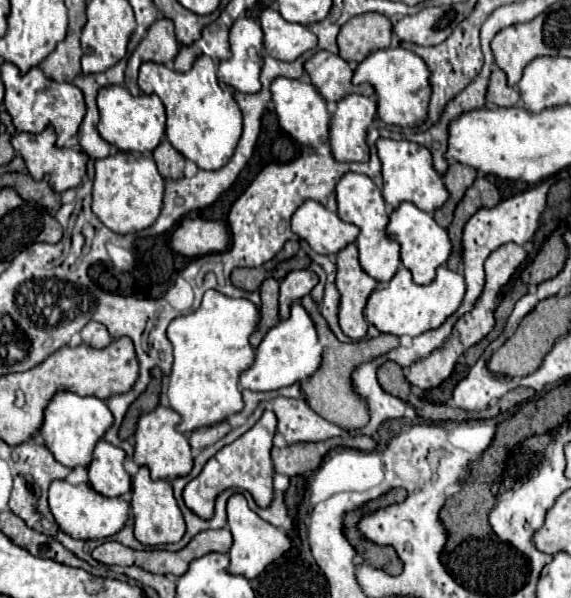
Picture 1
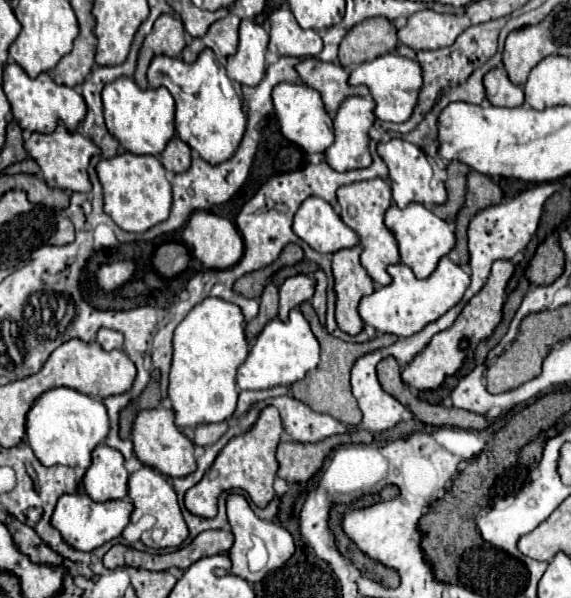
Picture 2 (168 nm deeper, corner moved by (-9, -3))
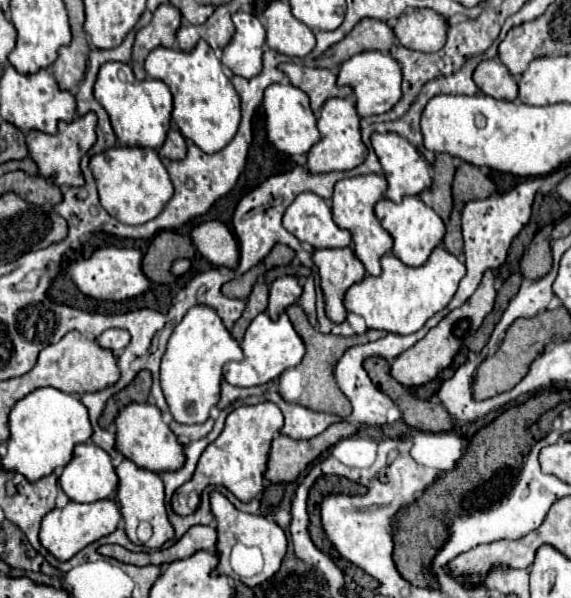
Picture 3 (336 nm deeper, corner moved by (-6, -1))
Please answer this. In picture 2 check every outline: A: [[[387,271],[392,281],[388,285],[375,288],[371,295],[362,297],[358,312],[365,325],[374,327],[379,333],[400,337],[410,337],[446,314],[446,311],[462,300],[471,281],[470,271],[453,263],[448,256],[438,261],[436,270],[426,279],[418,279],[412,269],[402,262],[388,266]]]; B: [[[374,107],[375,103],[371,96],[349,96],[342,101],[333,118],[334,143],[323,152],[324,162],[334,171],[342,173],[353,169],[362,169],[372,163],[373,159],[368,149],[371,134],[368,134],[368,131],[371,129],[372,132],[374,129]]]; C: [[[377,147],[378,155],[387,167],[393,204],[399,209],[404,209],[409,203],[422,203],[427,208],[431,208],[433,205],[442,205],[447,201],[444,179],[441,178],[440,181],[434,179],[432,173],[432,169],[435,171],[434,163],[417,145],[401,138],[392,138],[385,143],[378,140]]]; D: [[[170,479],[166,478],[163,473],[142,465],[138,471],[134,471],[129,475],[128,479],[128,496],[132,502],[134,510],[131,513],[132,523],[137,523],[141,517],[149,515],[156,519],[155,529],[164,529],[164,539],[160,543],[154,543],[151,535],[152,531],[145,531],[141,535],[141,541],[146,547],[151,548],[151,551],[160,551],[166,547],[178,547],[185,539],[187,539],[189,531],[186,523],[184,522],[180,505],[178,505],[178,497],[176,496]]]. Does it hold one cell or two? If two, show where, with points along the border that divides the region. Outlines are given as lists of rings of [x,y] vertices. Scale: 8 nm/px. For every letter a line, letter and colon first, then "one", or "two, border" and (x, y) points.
A: one
B: one
C: one
D: one

